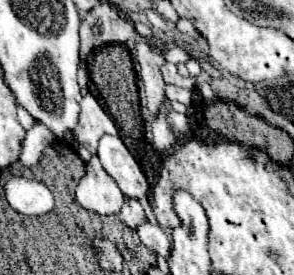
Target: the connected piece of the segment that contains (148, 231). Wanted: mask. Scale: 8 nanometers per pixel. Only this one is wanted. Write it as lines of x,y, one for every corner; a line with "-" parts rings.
144,221
142,225
138,225
136,233
140,235
140,241
152,249
156,255
162,255
164,259
170,255
170,241
168,241
168,235
160,229
158,223
152,223
152,221

